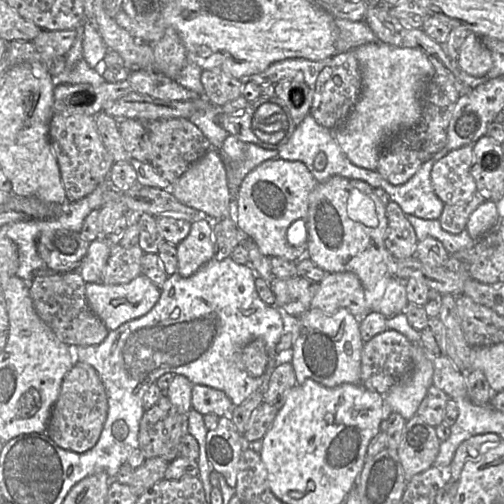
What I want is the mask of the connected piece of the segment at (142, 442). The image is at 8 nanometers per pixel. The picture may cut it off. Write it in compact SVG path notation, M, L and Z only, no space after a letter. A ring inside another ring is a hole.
M163 393L143 414L138 434L139 449L146 459L161 457L172 462L180 455L181 440L187 433L187 414L179 413Z

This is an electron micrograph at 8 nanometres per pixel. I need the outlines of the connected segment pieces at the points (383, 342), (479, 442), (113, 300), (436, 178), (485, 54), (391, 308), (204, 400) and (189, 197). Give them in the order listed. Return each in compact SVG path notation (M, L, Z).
M389 329L364 343L360 384L385 395L412 372L412 345L403 334Z
M486 433L472 436L462 442L457 448L450 466L445 469L449 480L457 482L466 461L476 458L484 449L495 446L501 440L498 434Z
M140 274L126 284L86 283L85 292L90 308L101 319L106 328L111 331L117 329L127 321L148 313L159 300L161 289L147 276Z
M472 145L449 151L431 169L430 180L436 196L446 205L468 200L476 192L471 175Z
M468 32L460 45L457 58L457 66L470 76L481 77L492 68L491 51L482 43L480 37Z
M352 272L328 273L318 283L318 289L311 301L311 309L319 309L326 313L334 313L340 308L346 309L354 317L365 317L370 312L378 312L386 318L404 314L403 310L408 304L404 281L394 277L382 278L370 291L364 291L361 281Z
M193 385L191 404L202 415L215 414L229 418L235 407L224 392L204 385Z
M214 148L191 165L170 187L170 191L182 204L199 211L212 221L229 218L230 191L226 166L221 154Z

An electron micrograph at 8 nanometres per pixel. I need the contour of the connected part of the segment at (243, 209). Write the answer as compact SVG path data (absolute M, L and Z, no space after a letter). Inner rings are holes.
M280 158L269 159L252 171L242 181L238 191L237 226L250 237L266 257L280 257L297 262L306 256L307 243L290 245L287 232L291 225L308 216L308 197L317 181L301 161Z

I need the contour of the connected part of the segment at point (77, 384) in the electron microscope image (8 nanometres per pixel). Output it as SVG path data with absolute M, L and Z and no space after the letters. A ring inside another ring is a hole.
M76 362L65 375L54 404L46 433L61 448L84 453L95 446L108 415L108 397L97 371L89 364Z

